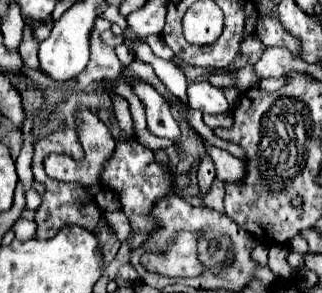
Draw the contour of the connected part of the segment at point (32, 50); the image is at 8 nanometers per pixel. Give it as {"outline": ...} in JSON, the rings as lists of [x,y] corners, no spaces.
{"outline":[[[24,27],[24,39],[22,39],[22,43],[19,45],[19,52],[23,58],[24,65],[38,70],[39,69],[39,61],[38,61],[38,41],[32,37],[32,27]]]}

